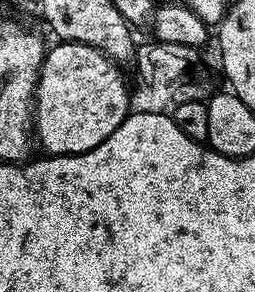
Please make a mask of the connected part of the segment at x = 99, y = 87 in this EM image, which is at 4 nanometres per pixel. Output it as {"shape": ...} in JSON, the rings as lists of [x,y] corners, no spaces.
{"shape":[[[56,42],[45,51],[44,65],[40,67],[40,81],[36,83],[34,101],[34,136],[45,148],[48,156],[73,156],[86,150],[94,150],[130,114],[128,108],[128,84],[124,81],[121,65],[116,64],[106,54],[94,46]]]}

